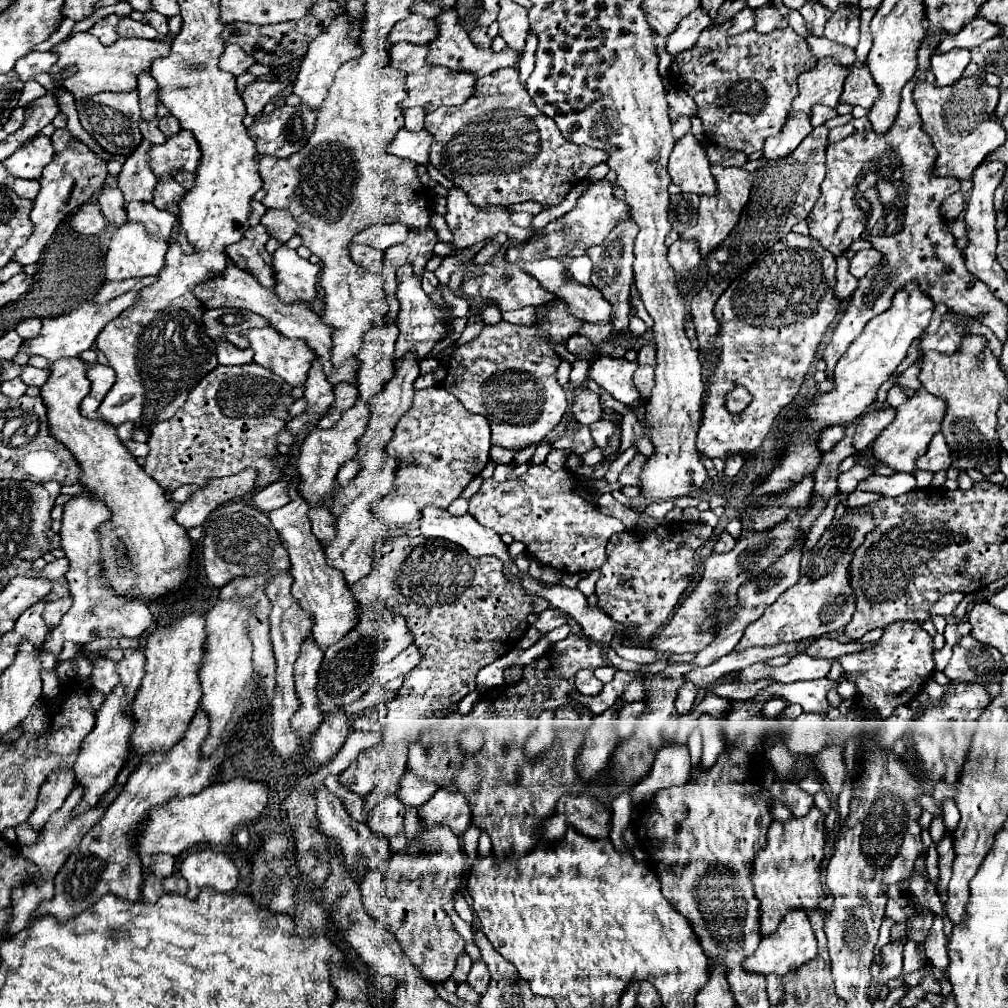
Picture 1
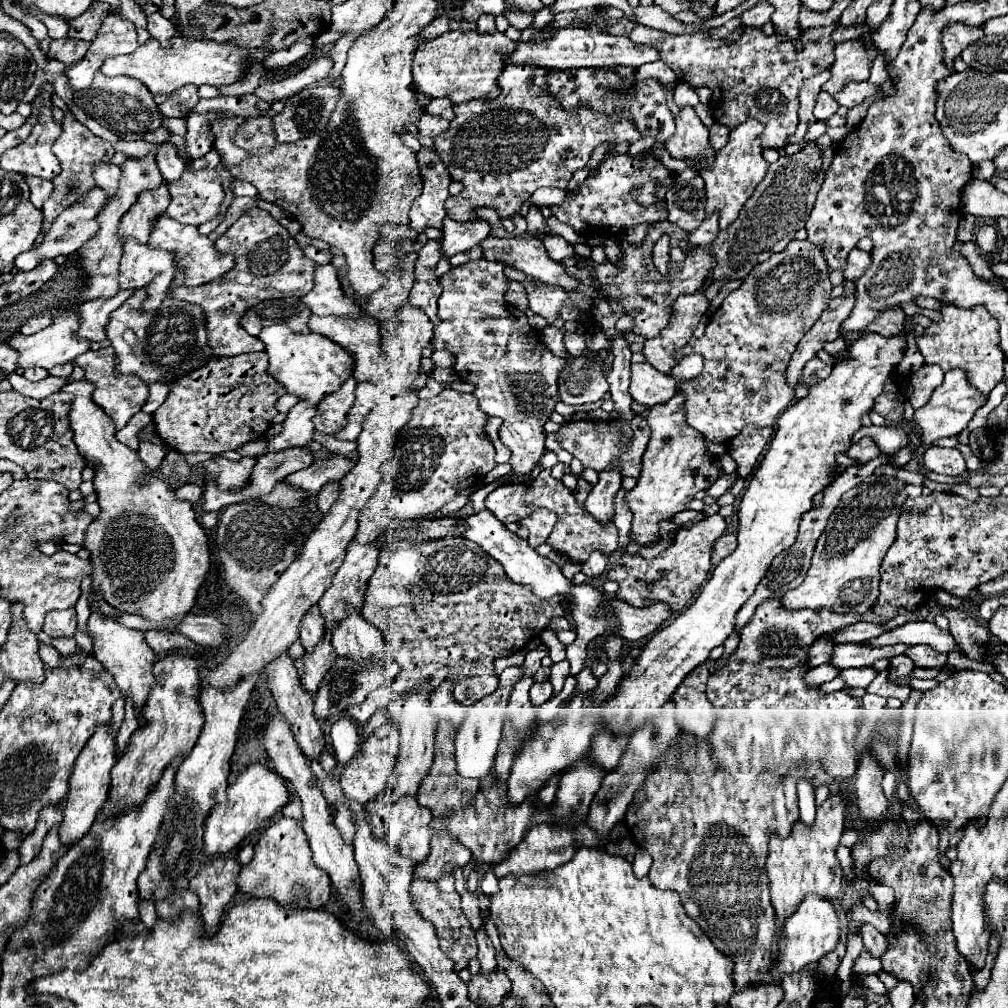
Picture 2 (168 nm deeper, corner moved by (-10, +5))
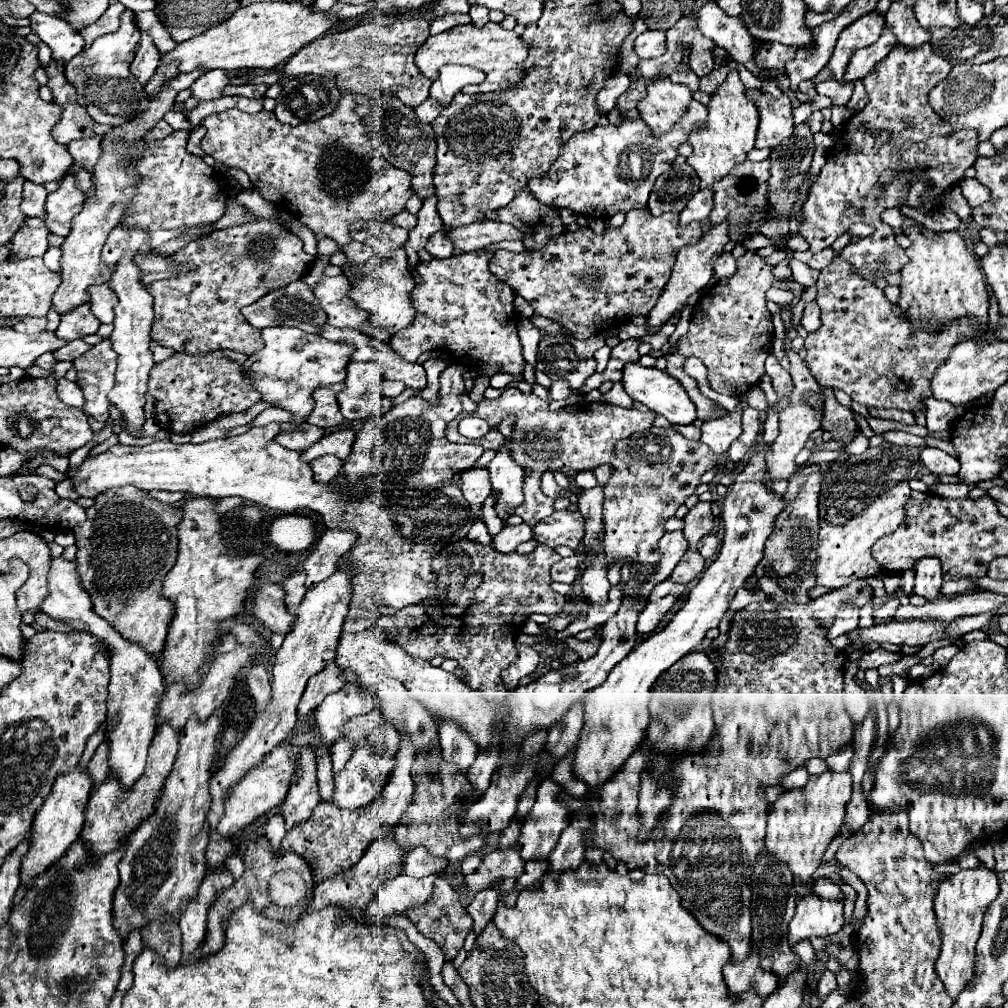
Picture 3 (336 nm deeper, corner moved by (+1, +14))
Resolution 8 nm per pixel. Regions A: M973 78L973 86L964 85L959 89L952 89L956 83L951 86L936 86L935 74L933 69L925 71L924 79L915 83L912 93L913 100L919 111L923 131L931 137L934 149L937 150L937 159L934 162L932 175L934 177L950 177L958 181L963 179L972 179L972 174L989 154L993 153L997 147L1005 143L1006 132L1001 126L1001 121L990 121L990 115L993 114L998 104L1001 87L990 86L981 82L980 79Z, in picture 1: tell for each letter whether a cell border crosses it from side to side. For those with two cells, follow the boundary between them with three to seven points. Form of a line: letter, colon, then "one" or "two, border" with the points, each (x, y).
A: one

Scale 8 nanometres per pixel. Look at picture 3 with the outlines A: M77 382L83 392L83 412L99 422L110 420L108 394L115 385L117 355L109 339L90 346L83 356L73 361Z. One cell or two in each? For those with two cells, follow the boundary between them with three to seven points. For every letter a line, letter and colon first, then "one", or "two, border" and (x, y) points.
A: one

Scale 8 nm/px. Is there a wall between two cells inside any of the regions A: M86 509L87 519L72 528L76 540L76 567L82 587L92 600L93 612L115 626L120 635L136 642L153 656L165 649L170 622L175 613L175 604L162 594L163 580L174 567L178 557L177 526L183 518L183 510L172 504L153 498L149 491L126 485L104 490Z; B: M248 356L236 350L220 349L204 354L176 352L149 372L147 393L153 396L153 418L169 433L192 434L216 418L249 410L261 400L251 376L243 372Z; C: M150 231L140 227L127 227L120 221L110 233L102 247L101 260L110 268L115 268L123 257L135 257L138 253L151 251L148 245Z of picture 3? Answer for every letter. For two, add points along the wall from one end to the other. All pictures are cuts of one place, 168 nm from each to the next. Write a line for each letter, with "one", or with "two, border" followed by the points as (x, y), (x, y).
A: one
B: one
C: one

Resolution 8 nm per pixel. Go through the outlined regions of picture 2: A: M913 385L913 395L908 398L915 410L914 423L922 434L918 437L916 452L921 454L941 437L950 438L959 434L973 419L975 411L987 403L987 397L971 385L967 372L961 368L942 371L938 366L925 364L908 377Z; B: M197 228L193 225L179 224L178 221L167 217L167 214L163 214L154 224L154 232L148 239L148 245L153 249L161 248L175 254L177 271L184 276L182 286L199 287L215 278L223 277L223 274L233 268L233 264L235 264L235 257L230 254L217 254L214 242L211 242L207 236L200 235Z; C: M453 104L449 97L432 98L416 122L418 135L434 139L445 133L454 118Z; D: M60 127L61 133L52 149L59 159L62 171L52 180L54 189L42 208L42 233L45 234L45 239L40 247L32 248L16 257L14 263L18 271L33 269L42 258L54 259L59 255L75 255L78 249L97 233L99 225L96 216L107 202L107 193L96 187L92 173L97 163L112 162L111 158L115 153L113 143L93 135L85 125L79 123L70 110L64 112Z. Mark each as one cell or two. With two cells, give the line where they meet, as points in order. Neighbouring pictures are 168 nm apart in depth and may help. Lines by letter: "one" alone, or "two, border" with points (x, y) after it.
A: two, border (944, 372), (943, 380), (931, 392), (927, 402), (915, 410)
B: one
C: two, border (424, 112), (443, 116), (449, 120)
D: two, border (95, 187), (92, 187), (82, 197), (69, 204), (50, 223), (45, 234)

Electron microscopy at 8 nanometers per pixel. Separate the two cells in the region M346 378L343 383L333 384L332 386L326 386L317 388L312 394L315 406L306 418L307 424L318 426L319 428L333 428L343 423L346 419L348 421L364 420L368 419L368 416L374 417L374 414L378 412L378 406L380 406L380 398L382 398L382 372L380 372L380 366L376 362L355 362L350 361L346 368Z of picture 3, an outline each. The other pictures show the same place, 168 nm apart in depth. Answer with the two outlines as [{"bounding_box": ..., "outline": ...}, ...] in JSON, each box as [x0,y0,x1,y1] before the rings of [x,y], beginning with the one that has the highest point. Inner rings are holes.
[{"bounding_box":[337,361,382,421],"outline":[[[350,361],[345,388],[337,395],[340,413],[348,421],[374,417],[382,398],[382,372],[376,362]]]},{"bounding_box":[305,383,345,429],"outline":[[[345,383],[317,388],[312,394],[315,406],[305,420],[307,424],[324,429],[341,425],[345,419],[340,413],[337,395],[344,388]]]}]

